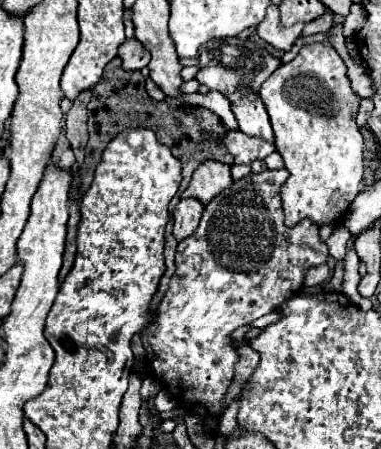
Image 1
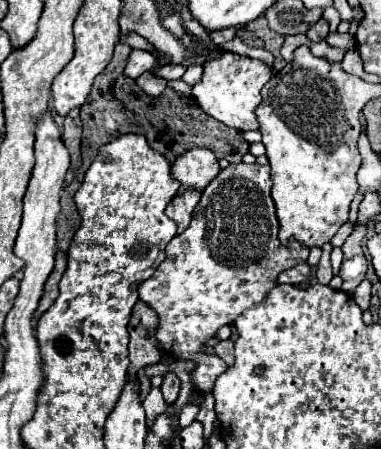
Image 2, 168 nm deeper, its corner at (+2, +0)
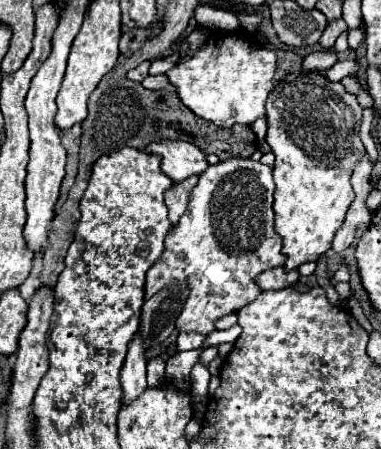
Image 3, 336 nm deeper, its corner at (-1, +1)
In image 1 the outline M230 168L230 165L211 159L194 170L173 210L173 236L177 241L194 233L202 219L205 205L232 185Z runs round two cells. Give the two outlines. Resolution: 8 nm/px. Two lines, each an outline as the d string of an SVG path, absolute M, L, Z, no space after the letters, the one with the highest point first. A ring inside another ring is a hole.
M213 159L200 164L194 170L187 188L182 191L181 199L196 198L207 205L217 194L232 185L230 168L230 165Z
M196 198L180 199L173 210L173 236L177 241L194 233L202 219L204 207L205 204Z

